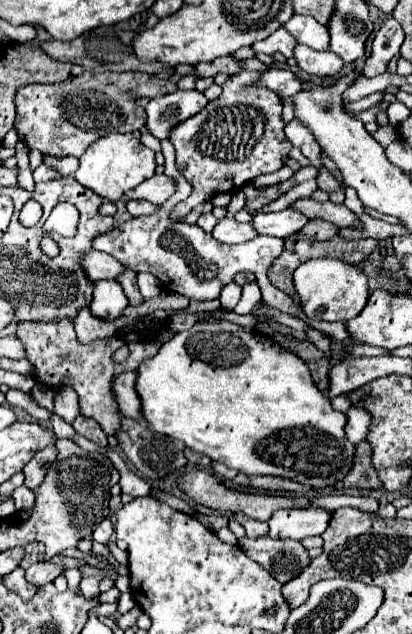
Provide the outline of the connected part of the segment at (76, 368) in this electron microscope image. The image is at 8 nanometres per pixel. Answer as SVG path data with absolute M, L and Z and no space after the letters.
M19 321L17 323L17 337L21 339L27 359L37 367L37 377L47 387L73 387L79 395L79 407L85 417L93 417L107 435L115 435L121 429L121 411L115 401L113 393L113 379L125 371L135 371L145 359L151 359L153 353L159 351L157 341L139 341L129 343L129 359L121 365L115 365L111 355L123 345L121 339L109 337L103 341L93 341L91 345L83 345L77 341L73 331L73 321Z

